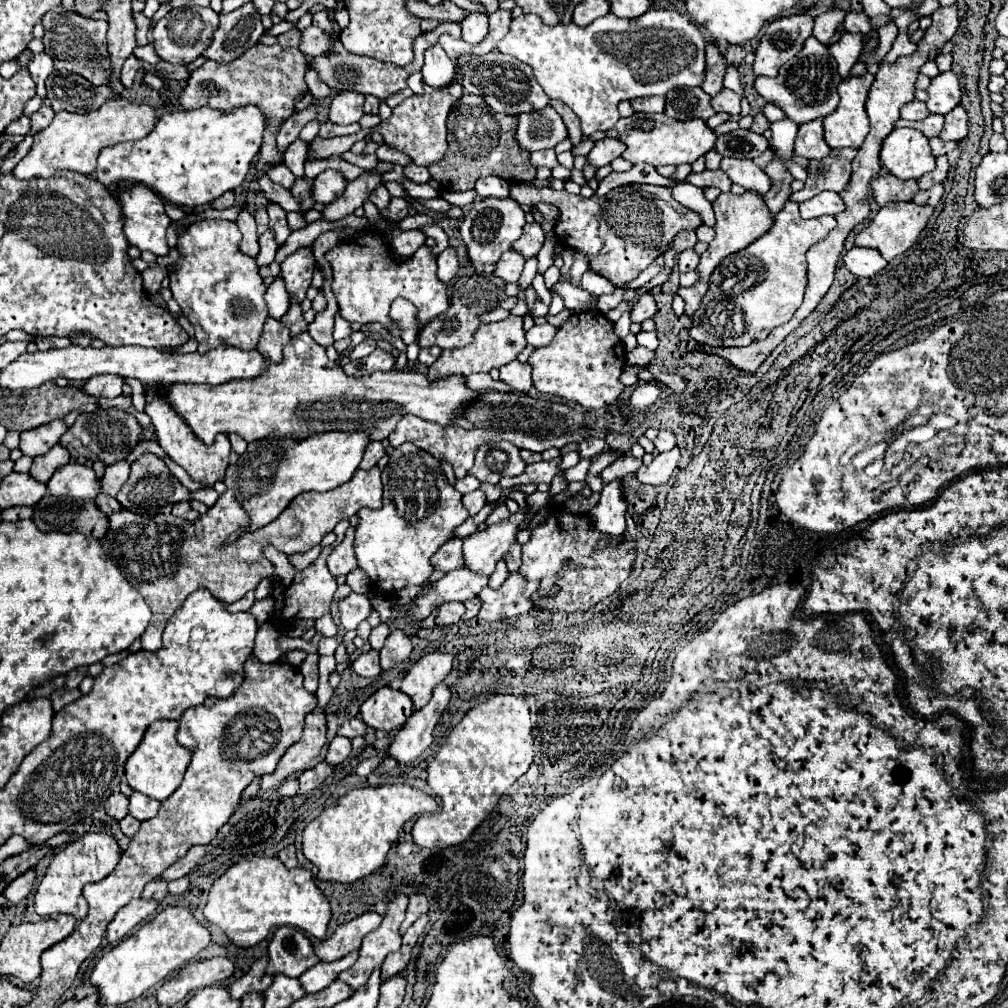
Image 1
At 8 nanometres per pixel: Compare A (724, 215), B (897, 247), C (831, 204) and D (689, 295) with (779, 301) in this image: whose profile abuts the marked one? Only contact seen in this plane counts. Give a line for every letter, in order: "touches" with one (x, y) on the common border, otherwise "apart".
A: touches (741, 249)
B: apart
C: touches (812, 217)
D: touches (701, 301)

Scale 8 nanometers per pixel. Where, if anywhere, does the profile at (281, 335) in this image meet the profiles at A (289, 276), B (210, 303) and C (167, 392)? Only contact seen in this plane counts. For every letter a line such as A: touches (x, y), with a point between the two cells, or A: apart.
A: apart
B: touches (262, 333)
C: touches (282, 351)

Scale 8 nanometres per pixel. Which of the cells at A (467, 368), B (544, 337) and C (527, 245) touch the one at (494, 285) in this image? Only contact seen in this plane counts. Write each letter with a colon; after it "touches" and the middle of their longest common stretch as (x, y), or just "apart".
A: touches (465, 346)
B: apart
C: apart

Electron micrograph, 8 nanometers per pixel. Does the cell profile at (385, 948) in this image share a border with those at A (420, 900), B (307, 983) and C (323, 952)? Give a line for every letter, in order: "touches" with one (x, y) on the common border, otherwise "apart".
A: touches (404, 915)
B: touches (349, 967)
C: touches (369, 932)

